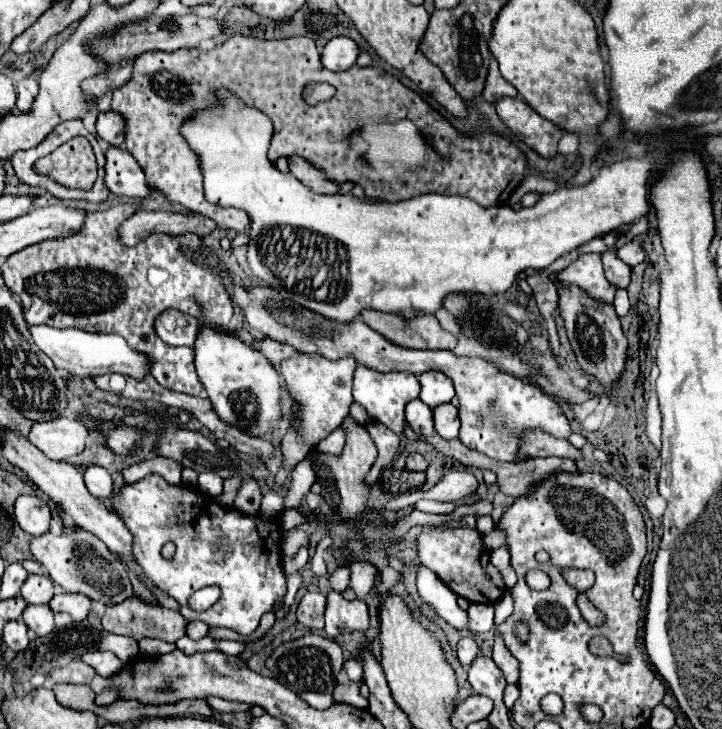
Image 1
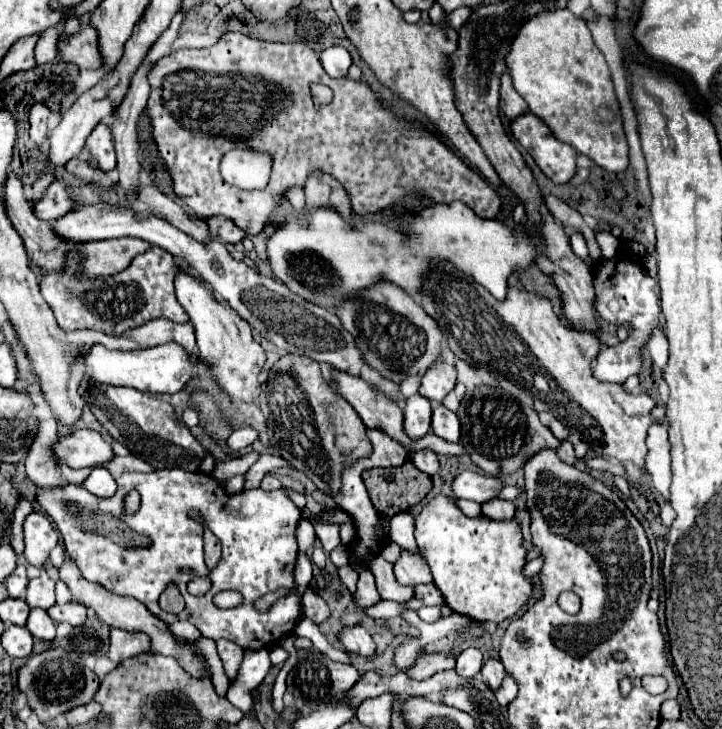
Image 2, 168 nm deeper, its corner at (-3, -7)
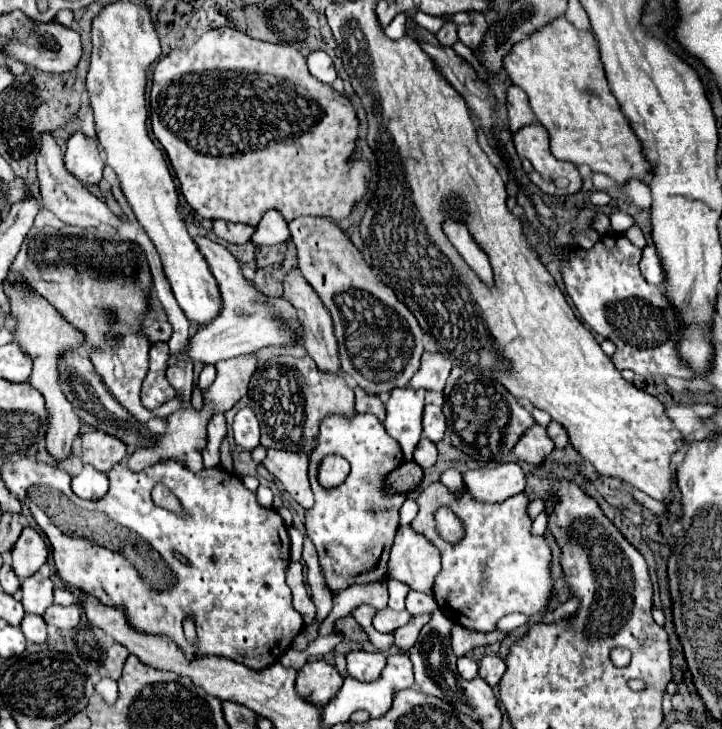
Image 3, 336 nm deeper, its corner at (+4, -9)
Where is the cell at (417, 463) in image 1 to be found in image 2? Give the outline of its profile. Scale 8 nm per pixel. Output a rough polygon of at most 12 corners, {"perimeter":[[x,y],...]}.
{"perimeter":[[418,450],[412,462],[418,470],[434,476],[440,468],[432,450]]}

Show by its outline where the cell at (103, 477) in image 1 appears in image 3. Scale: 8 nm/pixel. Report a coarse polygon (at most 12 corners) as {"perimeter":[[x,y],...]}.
{"perimeter":[[83,466],[73,478],[73,492],[85,500],[101,500],[109,490],[105,474]]}

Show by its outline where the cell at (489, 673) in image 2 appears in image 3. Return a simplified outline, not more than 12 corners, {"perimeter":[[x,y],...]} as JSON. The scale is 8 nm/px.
{"perimeter":[[485,656],[479,664],[479,676],[497,686],[505,672],[499,656]]}

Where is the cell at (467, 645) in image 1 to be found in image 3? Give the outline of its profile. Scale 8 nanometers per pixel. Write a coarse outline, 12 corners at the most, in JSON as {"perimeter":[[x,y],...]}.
{"perimeter":[[469,656],[457,660],[457,670],[465,680],[477,676],[477,662]]}

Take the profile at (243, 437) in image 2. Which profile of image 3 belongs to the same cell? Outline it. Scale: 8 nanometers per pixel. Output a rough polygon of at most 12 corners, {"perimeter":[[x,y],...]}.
{"perimeter":[[249,406],[233,420],[235,442],[245,450],[259,446],[259,422]]}

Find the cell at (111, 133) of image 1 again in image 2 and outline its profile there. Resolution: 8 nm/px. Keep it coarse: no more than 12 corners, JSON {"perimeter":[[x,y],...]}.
{"perimeter":[[98,124],[86,140],[96,168],[110,172],[116,166],[110,128]]}

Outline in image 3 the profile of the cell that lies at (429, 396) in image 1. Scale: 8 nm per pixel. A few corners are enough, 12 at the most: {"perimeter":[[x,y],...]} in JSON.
{"perimeter":[[425,352],[411,388],[443,392],[451,364]]}

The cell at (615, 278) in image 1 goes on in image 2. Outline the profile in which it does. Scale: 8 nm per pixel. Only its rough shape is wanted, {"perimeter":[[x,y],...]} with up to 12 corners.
{"perimeter":[[598,232],[598,242],[604,258],[616,254],[618,238],[610,232]]}

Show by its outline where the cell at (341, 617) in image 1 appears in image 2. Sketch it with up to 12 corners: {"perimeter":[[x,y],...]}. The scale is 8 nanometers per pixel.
{"perimeter":[[362,626],[340,632],[348,652],[376,654],[372,636]]}

